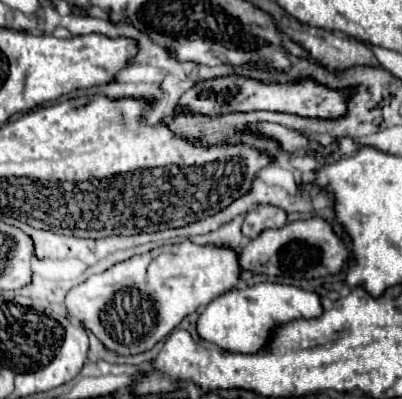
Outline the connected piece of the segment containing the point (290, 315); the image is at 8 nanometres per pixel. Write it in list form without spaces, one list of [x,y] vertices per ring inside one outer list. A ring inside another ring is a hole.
[[[259,283],[253,287],[233,289],[213,299],[197,319],[197,333],[201,339],[215,343],[217,347],[233,353],[255,353],[265,347],[269,333],[275,325],[289,323],[293,319],[313,319],[323,313],[317,293],[303,291],[293,285]]]

